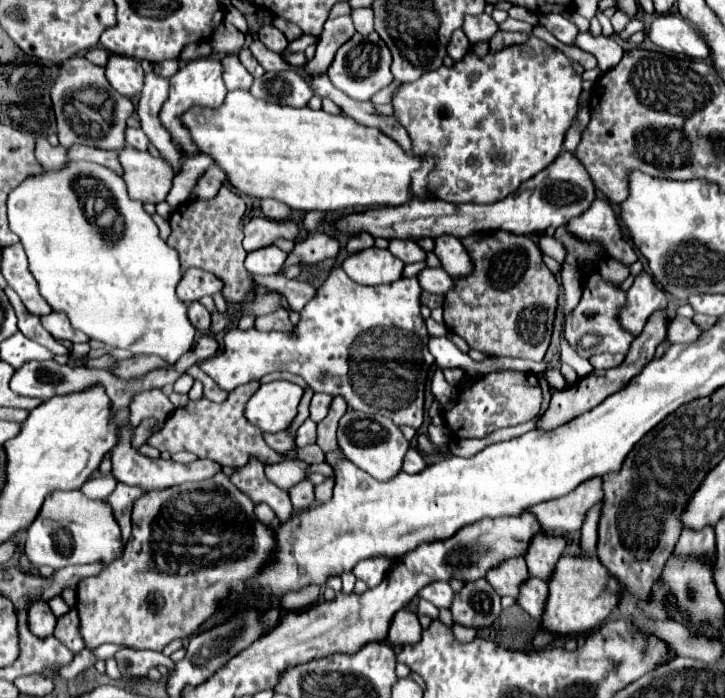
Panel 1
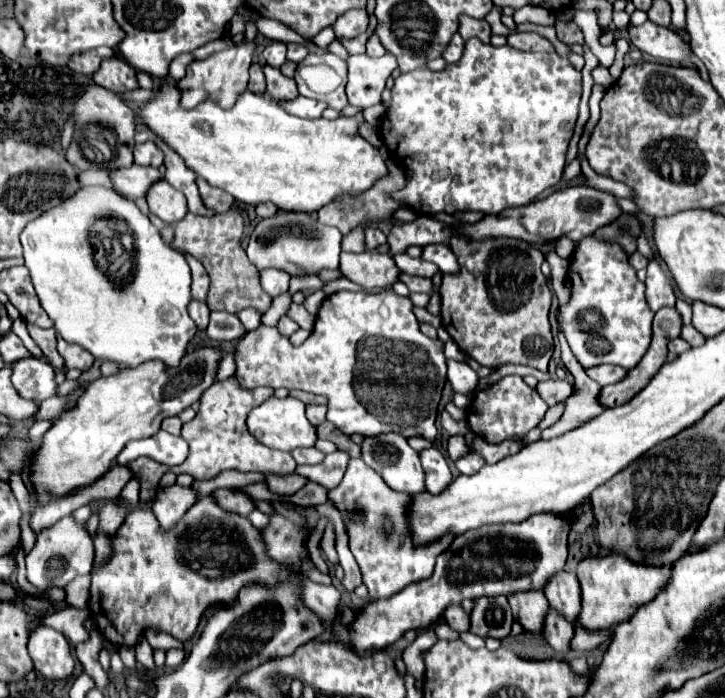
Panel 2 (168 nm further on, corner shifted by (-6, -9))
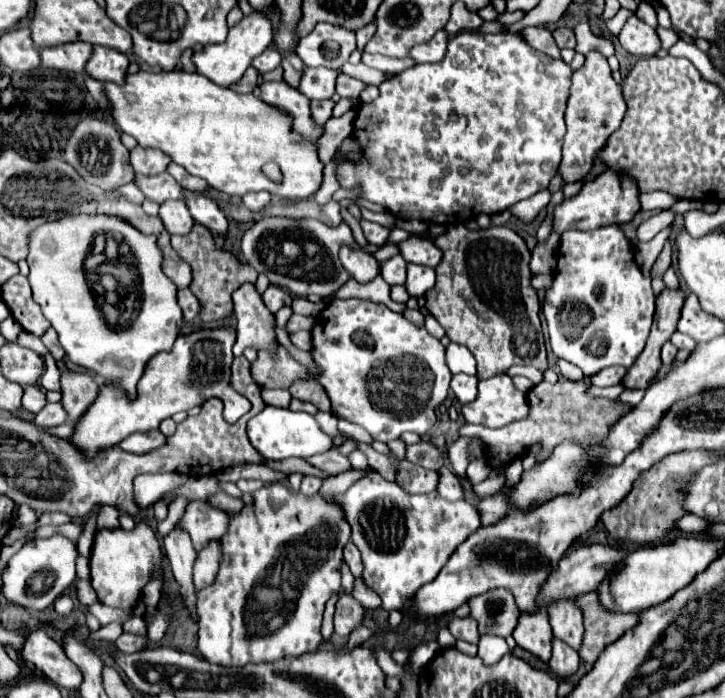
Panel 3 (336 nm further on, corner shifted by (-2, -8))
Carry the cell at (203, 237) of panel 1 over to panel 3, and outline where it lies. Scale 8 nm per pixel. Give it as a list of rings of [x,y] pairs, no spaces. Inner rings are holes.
[[[195,223],[187,235],[171,235],[171,245],[179,253],[179,257],[185,259],[193,269],[193,283],[189,289],[201,303],[199,317],[205,323],[213,323],[213,321],[221,321],[229,317],[233,313],[231,293],[245,283],[257,281],[259,273],[253,271],[253,267],[249,267],[247,263],[241,263],[233,253],[217,247],[213,233],[207,227],[201,227],[199,223]]]

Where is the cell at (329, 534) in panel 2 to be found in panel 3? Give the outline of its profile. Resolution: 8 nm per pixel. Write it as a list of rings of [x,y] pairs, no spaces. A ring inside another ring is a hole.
[[[343,563],[340,567],[341,572],[341,588],[345,595],[351,595],[351,591],[353,591],[353,575],[351,575],[351,571],[348,566]]]

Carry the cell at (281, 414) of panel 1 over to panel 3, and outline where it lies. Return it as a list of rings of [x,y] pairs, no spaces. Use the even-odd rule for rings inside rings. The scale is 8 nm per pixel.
[[[267,405],[259,415],[255,415],[247,423],[247,435],[251,439],[251,445],[265,457],[265,459],[287,459],[287,457],[301,457],[307,459],[311,455],[323,453],[331,449],[333,441],[329,435],[325,435],[317,421],[309,413],[291,411],[283,407]]]

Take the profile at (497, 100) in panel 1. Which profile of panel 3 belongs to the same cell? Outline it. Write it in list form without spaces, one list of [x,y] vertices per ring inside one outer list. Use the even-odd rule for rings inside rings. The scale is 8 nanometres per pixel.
[[[459,33],[449,41],[449,49],[443,61],[439,63],[423,63],[415,65],[411,69],[405,69],[403,73],[397,73],[393,79],[383,81],[379,85],[379,97],[371,103],[361,103],[357,119],[353,123],[353,135],[359,141],[359,147],[363,151],[363,157],[357,165],[353,163],[341,163],[337,175],[343,189],[351,189],[355,185],[361,187],[361,197],[373,203],[383,205],[391,213],[399,213],[395,217],[399,219],[419,219],[425,223],[435,225],[457,225],[467,223],[475,219],[481,213],[493,215],[499,211],[509,209],[511,205],[529,199],[537,191],[543,191],[549,187],[551,177],[557,173],[561,163],[561,145],[565,135],[565,109],[567,109],[567,97],[571,87],[571,73],[573,69],[563,63],[561,59],[549,59],[549,55],[541,51],[533,51],[519,35],[513,33],[499,33],[499,35],[483,35],[483,33]]]

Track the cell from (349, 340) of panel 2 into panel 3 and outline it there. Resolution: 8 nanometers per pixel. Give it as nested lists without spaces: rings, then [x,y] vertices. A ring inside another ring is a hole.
[[[335,297],[335,299],[329,301],[327,307],[321,311],[321,317],[317,319],[317,323],[315,323],[313,329],[311,329],[311,335],[313,335],[313,341],[311,341],[311,359],[313,359],[315,367],[321,369],[319,375],[311,375],[311,371],[309,371],[305,365],[301,365],[297,359],[293,359],[291,353],[279,343],[279,347],[275,347],[273,353],[269,353],[269,351],[259,351],[257,359],[251,363],[251,377],[253,377],[253,381],[255,381],[261,389],[289,389],[289,387],[291,387],[295,381],[299,381],[299,379],[301,379],[301,381],[319,381],[319,385],[327,391],[327,395],[329,395],[329,399],[331,399],[331,413],[333,413],[335,417],[345,419],[345,421],[351,421],[351,423],[355,423],[355,425],[361,425],[375,441],[383,441],[383,443],[389,443],[389,441],[401,437],[401,433],[405,433],[405,431],[411,431],[411,433],[417,433],[417,435],[425,435],[425,433],[435,425],[435,421],[437,421],[435,409],[437,409],[437,407],[445,401],[445,397],[447,397],[449,381],[451,381],[451,371],[449,371],[449,367],[445,365],[445,347],[441,345],[439,339],[431,337],[423,327],[411,325],[401,313],[391,311],[389,307],[385,307],[385,305],[381,305],[381,303],[371,303],[371,301],[365,301],[365,299],[337,299],[337,297]]]

